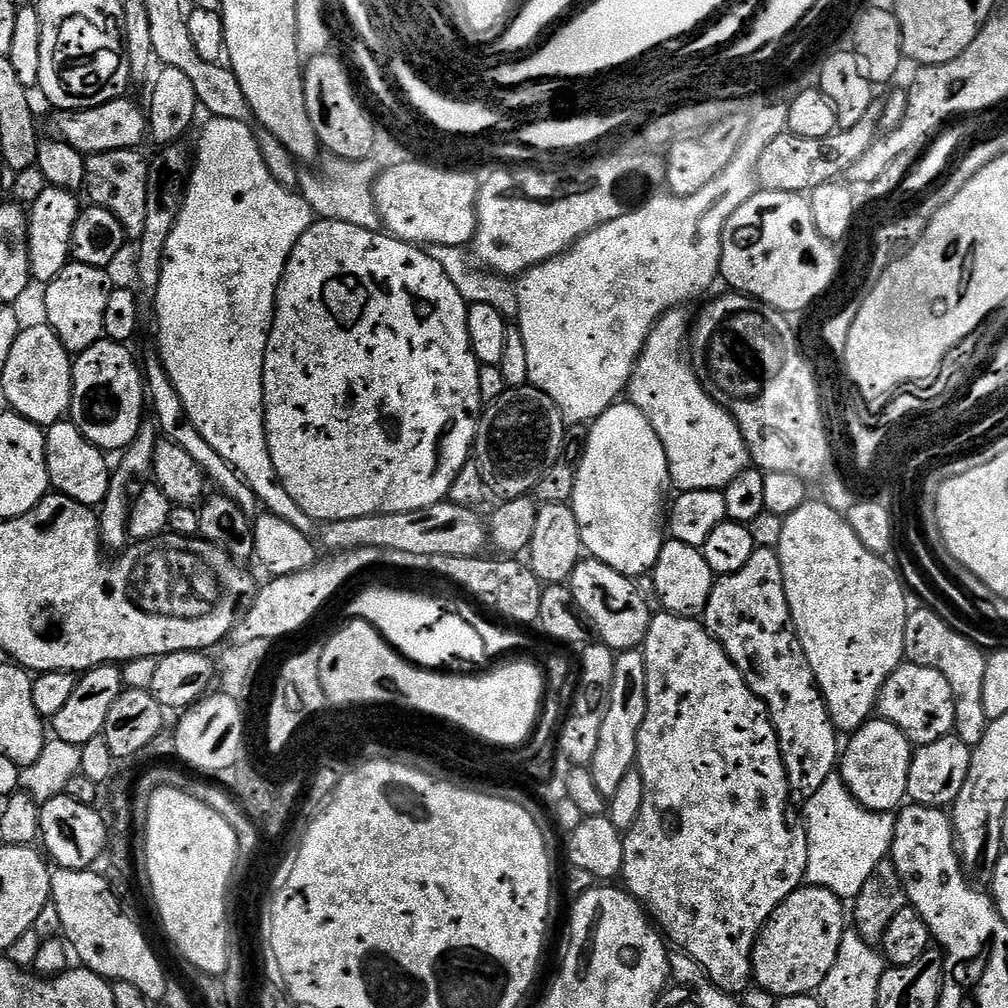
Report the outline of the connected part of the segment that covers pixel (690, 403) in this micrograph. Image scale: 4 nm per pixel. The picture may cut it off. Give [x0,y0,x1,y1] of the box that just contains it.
[626,307,749,492]

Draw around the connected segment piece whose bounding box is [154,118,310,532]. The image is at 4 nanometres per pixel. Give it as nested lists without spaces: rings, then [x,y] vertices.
[[[215,118],[209,119],[207,122],[209,124],[200,132],[200,141],[194,144],[194,163],[188,177],[188,190],[184,193],[184,205],[180,207],[178,222],[170,234],[170,242],[166,242],[164,251],[162,282],[158,286],[154,305],[156,324],[160,327],[158,355],[161,363],[164,364],[166,374],[172,379],[174,388],[184,403],[185,414],[201,432],[202,438],[221,455],[225,462],[231,464],[240,473],[242,479],[249,484],[257,496],[259,503],[267,511],[290,522],[290,526],[294,526],[297,530],[308,532],[310,528],[308,515],[304,513],[302,506],[298,506],[298,502],[294,502],[294,498],[290,498],[290,494],[286,494],[282,482],[276,477],[274,462],[270,462],[270,450],[264,429],[264,359],[268,345],[268,332],[272,329],[272,316],[276,312],[276,295],[280,289],[280,280],[284,276],[286,262],[290,258],[294,246],[300,241],[302,234],[308,232],[310,209],[299,191],[282,186],[270,174],[270,170],[266,170],[260,143],[256,140],[255,131],[248,124]]]

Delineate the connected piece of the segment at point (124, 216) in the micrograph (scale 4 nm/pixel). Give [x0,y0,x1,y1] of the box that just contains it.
[84,148,150,242]

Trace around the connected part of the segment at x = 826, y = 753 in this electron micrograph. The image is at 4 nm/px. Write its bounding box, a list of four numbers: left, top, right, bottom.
[702,547,842,801]

